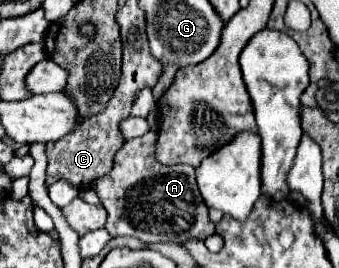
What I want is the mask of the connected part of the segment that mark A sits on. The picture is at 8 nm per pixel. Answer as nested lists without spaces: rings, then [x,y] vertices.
[[[149,131],[139,139],[125,141],[115,155],[113,169],[97,179],[95,193],[103,201],[109,217],[105,229],[111,237],[133,235],[143,243],[149,237],[197,237],[205,239],[215,233],[215,223],[209,219],[209,207],[199,195],[195,169],[191,165],[163,165],[155,159],[157,133]]]

